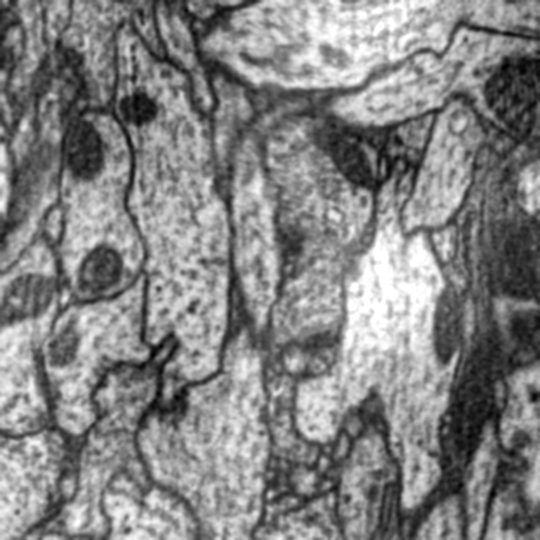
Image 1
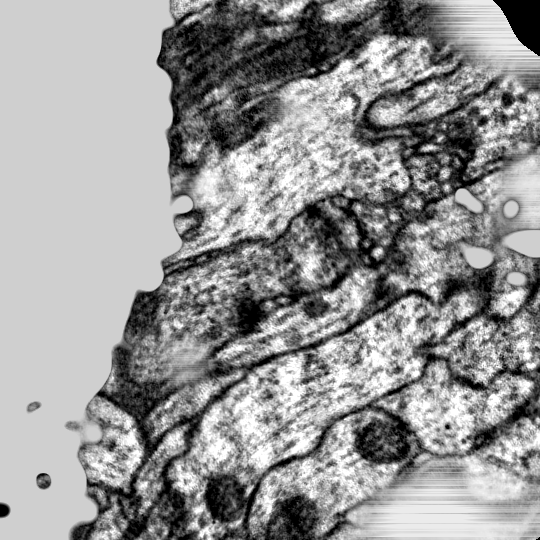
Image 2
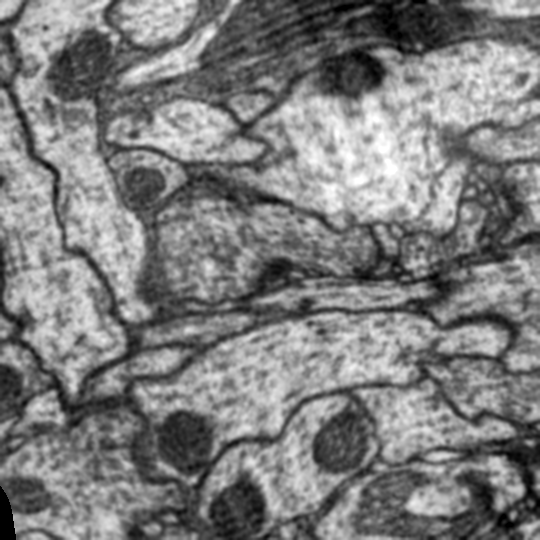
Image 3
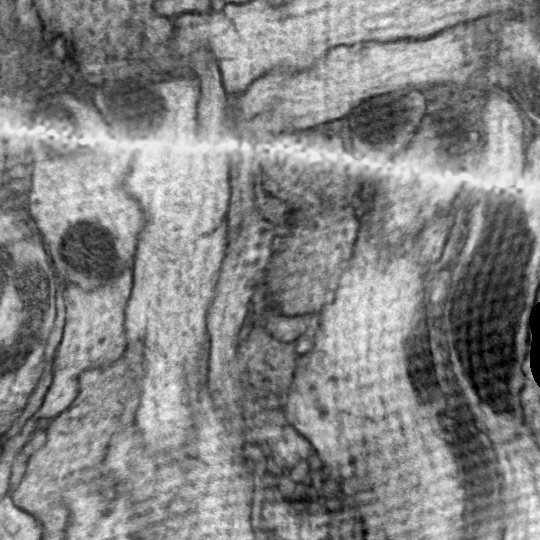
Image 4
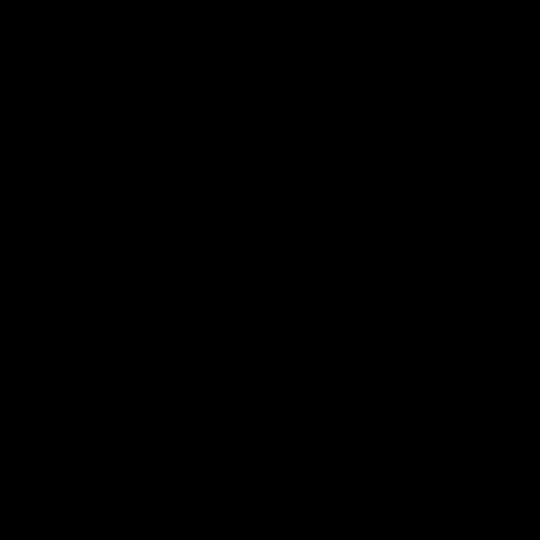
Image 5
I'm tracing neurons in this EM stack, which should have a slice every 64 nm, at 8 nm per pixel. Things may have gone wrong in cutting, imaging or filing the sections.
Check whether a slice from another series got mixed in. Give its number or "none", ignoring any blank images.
none

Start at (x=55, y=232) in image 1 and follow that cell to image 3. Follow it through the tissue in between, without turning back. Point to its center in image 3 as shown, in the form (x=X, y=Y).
(x=288, y=531)

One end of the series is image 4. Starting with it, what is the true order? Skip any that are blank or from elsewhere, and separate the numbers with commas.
4, 3, 2, 1

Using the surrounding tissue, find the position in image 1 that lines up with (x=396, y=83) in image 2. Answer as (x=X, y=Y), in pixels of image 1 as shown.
(x=395, y=481)

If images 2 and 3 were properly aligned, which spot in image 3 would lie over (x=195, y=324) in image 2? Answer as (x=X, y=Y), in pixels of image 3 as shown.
(x=219, y=264)

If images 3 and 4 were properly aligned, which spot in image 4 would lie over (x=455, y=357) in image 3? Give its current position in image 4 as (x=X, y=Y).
(x=145, y=371)

